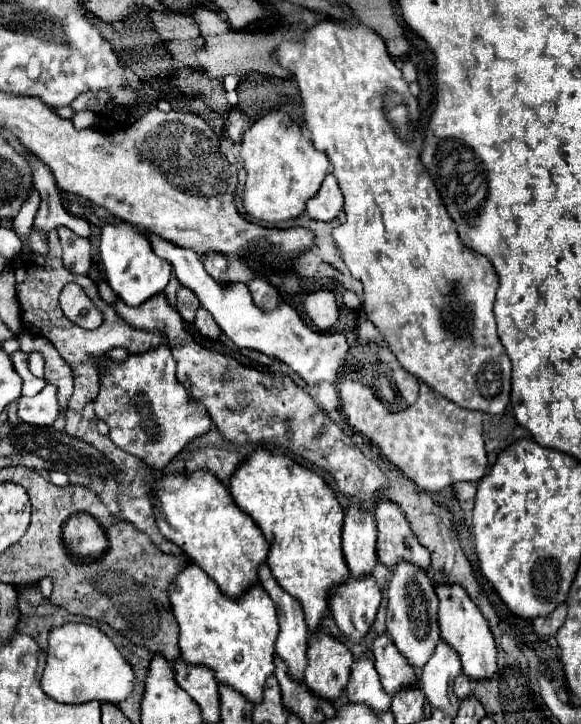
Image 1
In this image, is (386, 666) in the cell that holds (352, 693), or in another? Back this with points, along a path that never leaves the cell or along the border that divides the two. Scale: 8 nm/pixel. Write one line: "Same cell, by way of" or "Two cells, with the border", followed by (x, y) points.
Two cells, with the border (372, 657), (382, 689), (392, 697)

